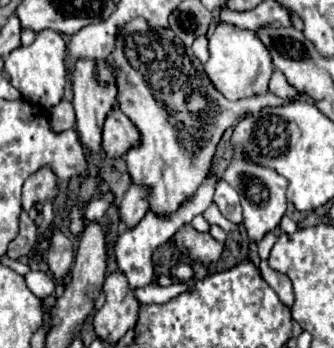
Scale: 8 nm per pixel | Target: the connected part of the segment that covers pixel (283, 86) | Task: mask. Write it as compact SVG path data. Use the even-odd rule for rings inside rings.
M278 70L272 74L270 90L272 90L274 94L278 94L280 98L294 98L294 96L296 96L296 90L286 82L284 74L282 74L282 72L278 72Z

